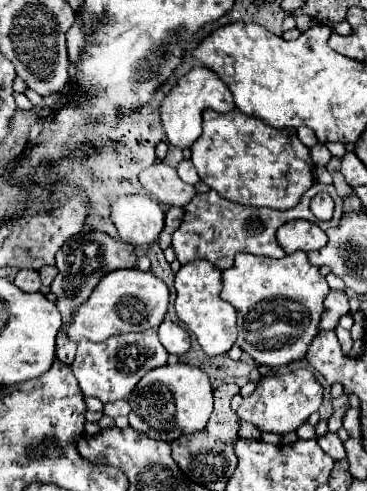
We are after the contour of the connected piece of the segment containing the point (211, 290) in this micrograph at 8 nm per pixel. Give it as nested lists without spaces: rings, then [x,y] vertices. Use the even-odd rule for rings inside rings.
[[[193,260],[183,264],[175,274],[175,310],[179,320],[197,336],[199,346],[209,356],[219,356],[231,350],[237,340],[237,312],[229,302],[219,298],[221,272],[207,260]]]

